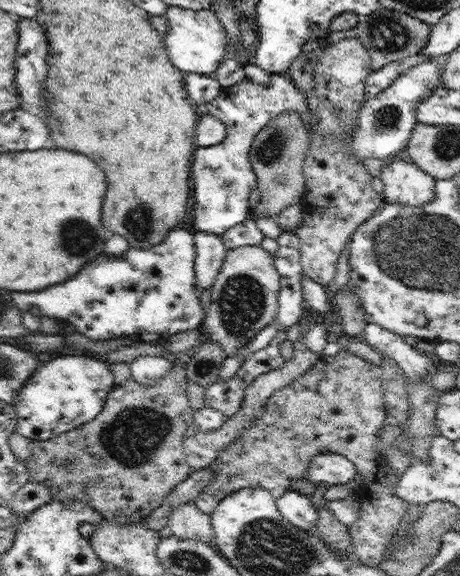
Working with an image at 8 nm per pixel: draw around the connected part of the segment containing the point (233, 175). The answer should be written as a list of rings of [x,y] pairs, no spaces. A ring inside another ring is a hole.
[[[282,74],[272,86],[257,84],[245,79],[230,87],[222,86],[220,95],[206,103],[208,113],[224,123],[225,138],[210,147],[196,147],[192,163],[194,181],[194,227],[202,233],[215,233],[222,236],[228,229],[238,225],[246,218],[249,209],[248,197],[257,187],[249,151],[257,133],[268,122],[284,112],[298,112],[311,134],[311,125],[316,123],[307,108],[305,92],[293,84],[287,74]]]

